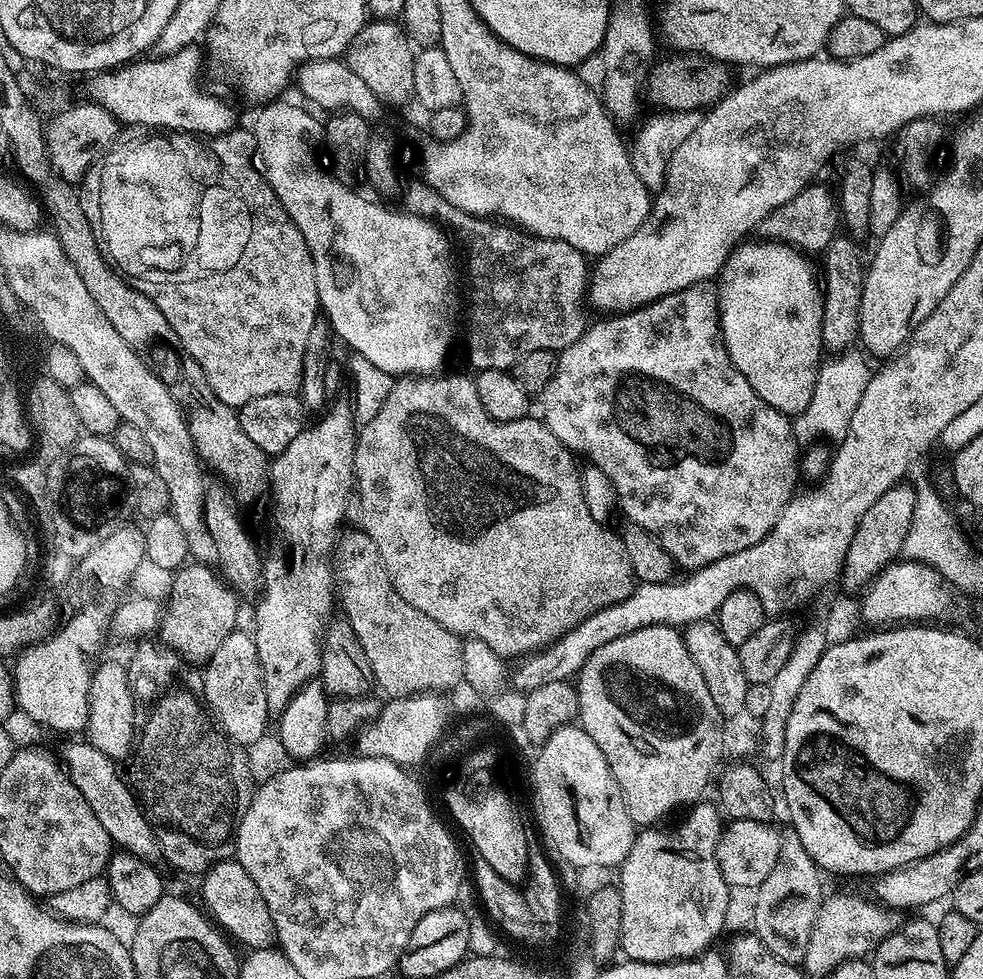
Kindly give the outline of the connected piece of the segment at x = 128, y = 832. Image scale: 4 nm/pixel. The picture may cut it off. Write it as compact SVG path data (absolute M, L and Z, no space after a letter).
M90 742L84 744L68 744L64 748L62 764L68 777L78 786L82 798L90 805L90 810L102 822L106 834L110 834L113 845L117 849L129 852L143 860L155 861L160 856L160 842L150 826L150 822L140 809L136 796L128 788L128 781L123 775L116 773L117 761L112 760L102 750L98 750Z

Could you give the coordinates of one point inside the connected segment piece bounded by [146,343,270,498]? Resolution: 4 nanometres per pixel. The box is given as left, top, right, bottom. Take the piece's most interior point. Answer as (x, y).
(217, 436)

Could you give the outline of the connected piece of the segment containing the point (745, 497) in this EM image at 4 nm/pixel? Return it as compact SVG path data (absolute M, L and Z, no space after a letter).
M705 282L686 286L674 294L658 298L652 304L643 304L631 312L612 314L607 318L609 320L600 320L597 324L595 321L584 331L581 340L559 353L560 365L544 388L544 423L573 453L582 452L589 456L592 459L589 461L604 471L616 491L619 511L624 511L631 523L642 526L651 536L656 537L666 554L670 554L673 565L680 567L681 564L684 570L695 570L710 566L710 562L718 562L718 558L738 554L738 550L750 550L750 546L762 542L762 538L774 530L782 510L797 491L796 476L801 475L802 448L792 432L792 420L774 410L774 406L762 402L762 398L754 394L754 386L742 378L742 370L734 366L724 345L724 337L720 334L720 297L717 285Z

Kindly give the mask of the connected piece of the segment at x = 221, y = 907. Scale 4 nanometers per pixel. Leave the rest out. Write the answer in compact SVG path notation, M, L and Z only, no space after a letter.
M235 858L218 862L203 873L201 880L204 881L200 884L200 896L204 899L203 907L206 909L207 915L237 945L245 944L245 949L255 950L267 948L273 943L274 933L270 910L266 910L266 902L262 898L262 894L258 894L258 886L254 886L254 878L250 878L250 874L246 874L246 870L242 870L242 866Z

